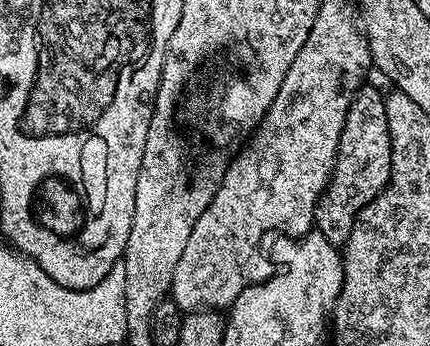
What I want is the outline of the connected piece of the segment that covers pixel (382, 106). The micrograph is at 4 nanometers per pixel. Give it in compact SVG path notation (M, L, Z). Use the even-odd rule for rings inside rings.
M364 86L355 93L349 114L345 120L345 130L341 132L341 142L337 148L335 169L327 190L317 202L315 228L330 244L346 244L351 227L369 202L373 202L385 190L391 177L391 135L387 121L387 102L384 93Z

